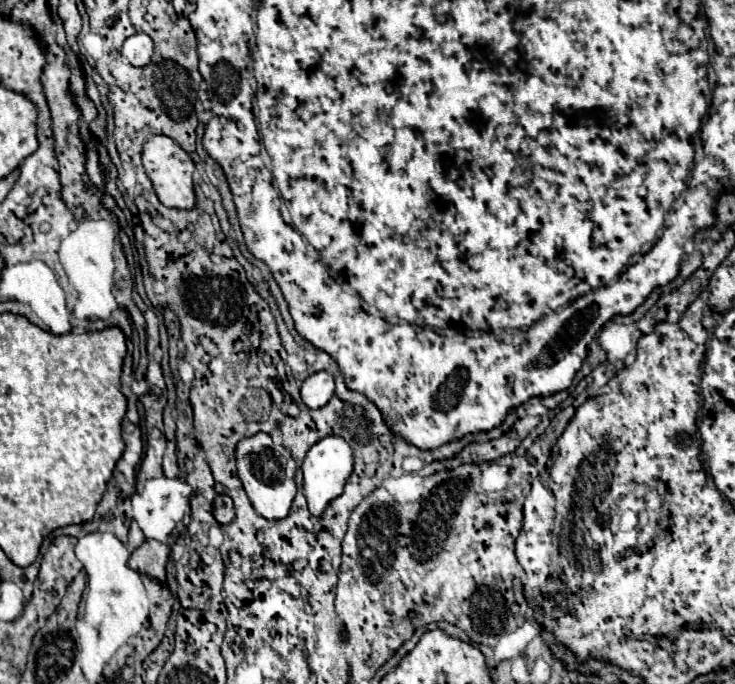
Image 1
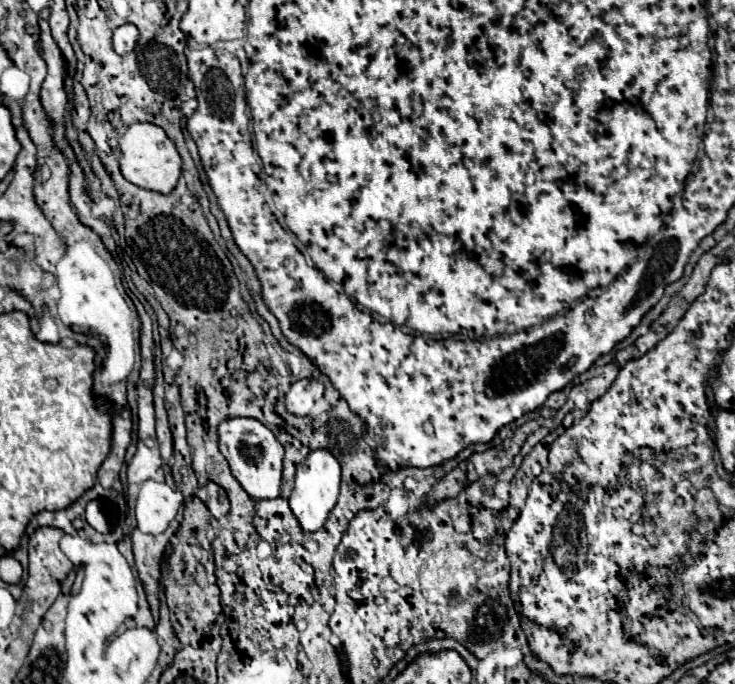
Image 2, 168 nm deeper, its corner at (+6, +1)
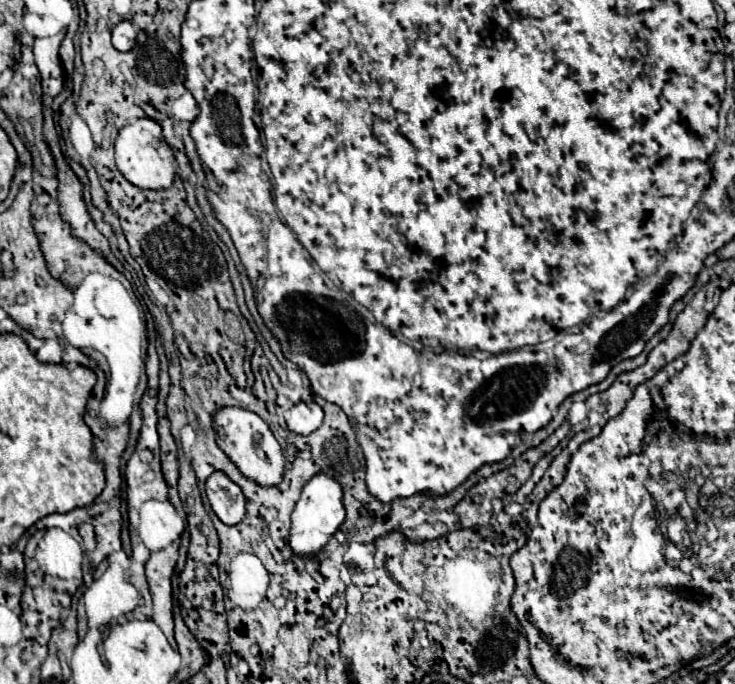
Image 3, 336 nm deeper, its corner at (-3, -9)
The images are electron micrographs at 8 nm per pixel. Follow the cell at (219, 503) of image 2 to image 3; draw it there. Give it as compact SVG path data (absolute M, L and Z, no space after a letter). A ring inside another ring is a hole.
M215 472L207 478L205 492L213 512L227 526L235 526L245 516L245 496L241 488L231 482L223 472Z

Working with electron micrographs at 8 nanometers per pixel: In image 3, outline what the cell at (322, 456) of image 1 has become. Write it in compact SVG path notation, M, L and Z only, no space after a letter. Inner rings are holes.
M319 472L305 484L299 502L295 504L295 510L291 514L289 544L297 554L309 556L327 544L327 540L335 534L335 530L343 524L343 520L345 520L343 486L335 478L331 478L331 474Z

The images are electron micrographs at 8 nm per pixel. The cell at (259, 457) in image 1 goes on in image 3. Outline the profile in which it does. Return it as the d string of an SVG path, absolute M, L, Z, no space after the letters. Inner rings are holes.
M221 408L215 414L217 444L239 468L239 472L259 486L277 486L285 474L285 456L269 426L253 412L243 408Z

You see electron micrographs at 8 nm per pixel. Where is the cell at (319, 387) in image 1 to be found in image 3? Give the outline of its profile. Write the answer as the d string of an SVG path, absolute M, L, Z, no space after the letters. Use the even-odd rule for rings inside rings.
M313 400L299 402L287 412L289 430L303 434L303 436L317 430L321 426L321 422L323 422L323 408Z

